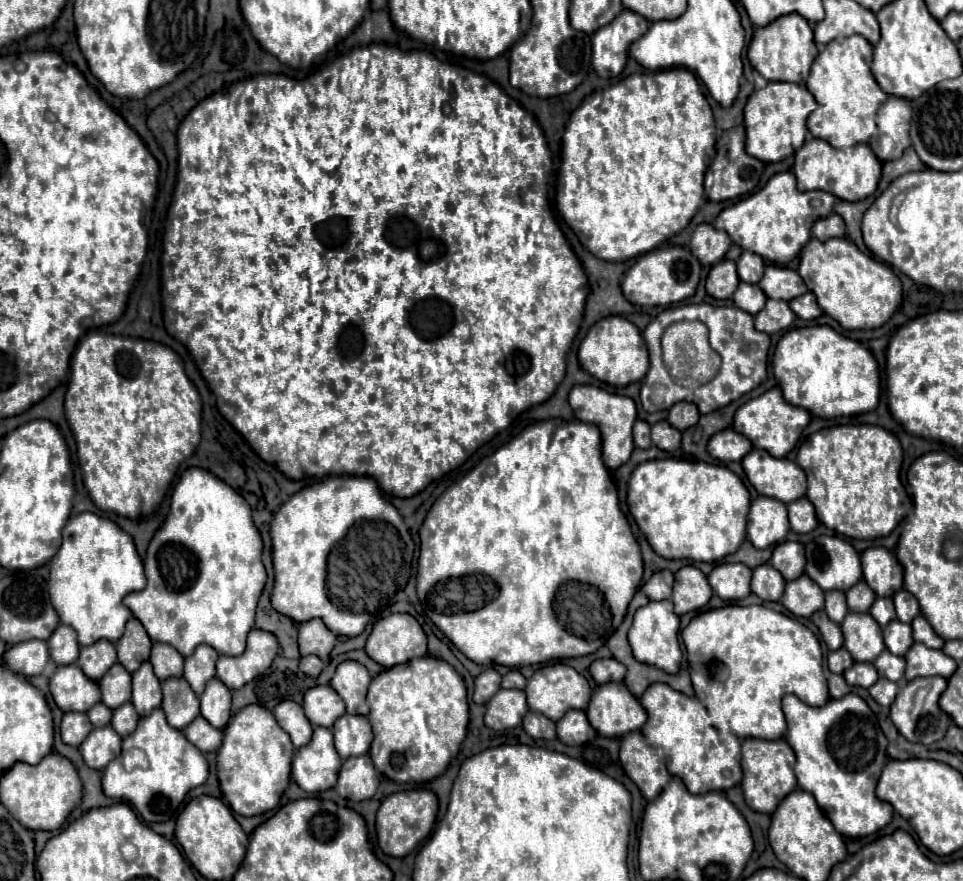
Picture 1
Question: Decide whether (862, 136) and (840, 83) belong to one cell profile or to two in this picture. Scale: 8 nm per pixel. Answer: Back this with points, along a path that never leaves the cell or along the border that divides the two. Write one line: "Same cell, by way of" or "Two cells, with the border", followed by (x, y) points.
Same cell, by way of (857, 129), (840, 117)

